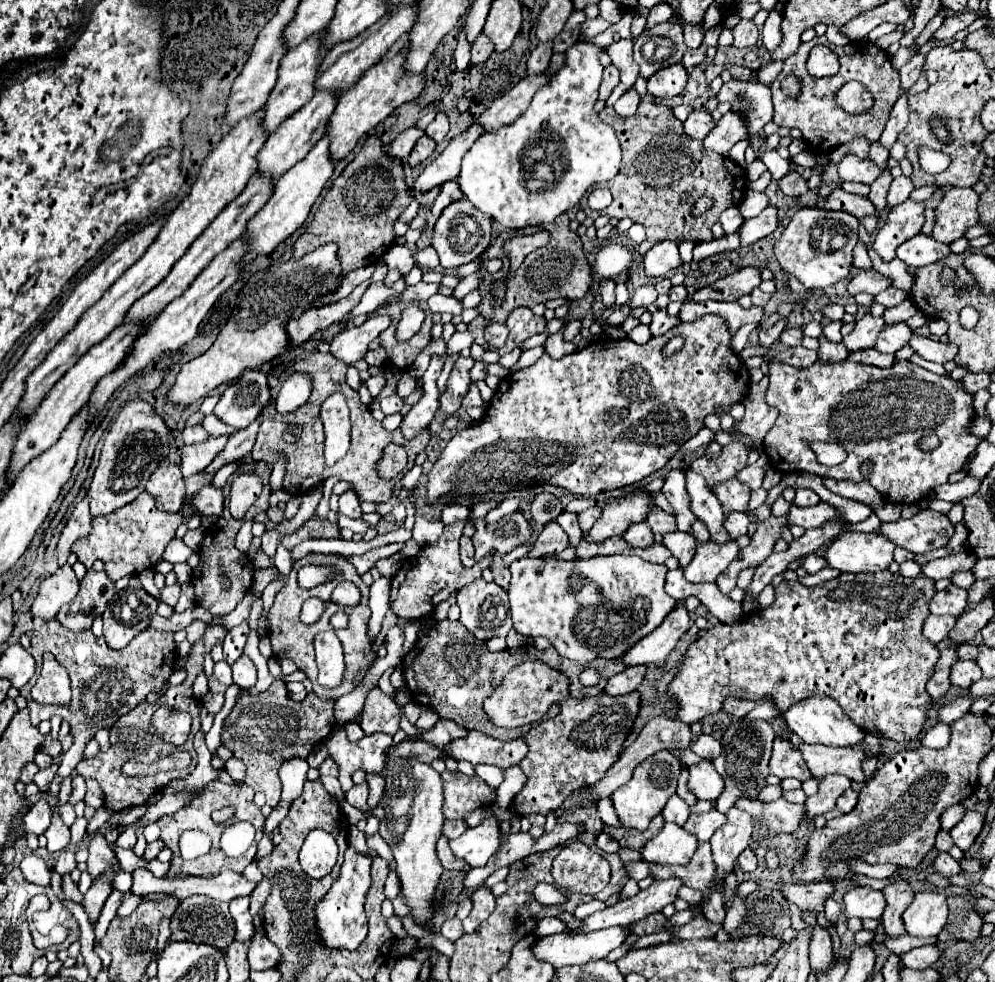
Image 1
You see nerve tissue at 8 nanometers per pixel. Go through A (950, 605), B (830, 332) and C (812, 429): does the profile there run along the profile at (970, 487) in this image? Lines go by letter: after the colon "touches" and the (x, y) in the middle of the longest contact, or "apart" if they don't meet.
A: apart
B: apart
C: touches (939, 486)

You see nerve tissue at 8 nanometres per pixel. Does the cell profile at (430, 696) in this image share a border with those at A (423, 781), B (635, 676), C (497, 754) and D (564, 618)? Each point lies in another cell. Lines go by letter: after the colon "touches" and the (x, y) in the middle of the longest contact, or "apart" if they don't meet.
A: apart
B: touches (608, 679)
C: touches (493, 736)
D: touches (567, 658)

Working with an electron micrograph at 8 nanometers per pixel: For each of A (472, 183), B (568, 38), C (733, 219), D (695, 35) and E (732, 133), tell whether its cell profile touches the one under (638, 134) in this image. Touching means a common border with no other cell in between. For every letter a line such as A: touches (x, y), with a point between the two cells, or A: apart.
A: touches (619, 145)
B: apart
C: touches (725, 210)
D: apart
E: touches (713, 149)

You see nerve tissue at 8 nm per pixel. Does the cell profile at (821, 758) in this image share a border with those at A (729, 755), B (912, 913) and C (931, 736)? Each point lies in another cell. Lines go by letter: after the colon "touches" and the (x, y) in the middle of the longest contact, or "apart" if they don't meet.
A: apart
B: apart
C: apart

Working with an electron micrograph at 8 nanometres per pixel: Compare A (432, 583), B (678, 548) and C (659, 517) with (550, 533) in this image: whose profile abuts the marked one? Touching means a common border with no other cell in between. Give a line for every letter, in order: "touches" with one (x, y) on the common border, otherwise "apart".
A: apart
B: apart
C: apart

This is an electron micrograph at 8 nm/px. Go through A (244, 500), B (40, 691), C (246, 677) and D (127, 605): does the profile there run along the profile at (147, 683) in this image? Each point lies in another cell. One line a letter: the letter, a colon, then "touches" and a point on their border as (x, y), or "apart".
A: apart
B: touches (40, 671)
C: apart
D: touches (123, 646)

